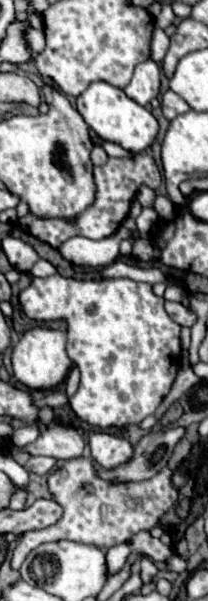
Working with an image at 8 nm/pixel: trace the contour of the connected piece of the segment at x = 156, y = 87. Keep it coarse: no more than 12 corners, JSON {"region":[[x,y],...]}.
{"region":[[148,59],[124,93],[148,105],[160,93],[160,67]]}

